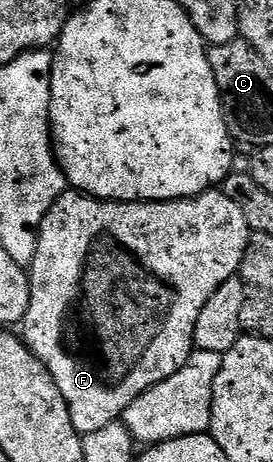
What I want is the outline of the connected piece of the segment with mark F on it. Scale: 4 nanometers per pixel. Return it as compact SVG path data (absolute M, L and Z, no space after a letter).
M67 191L56 199L56 203L52 203L48 215L44 215L42 226L38 229L36 255L28 267L30 302L20 326L20 333L26 346L49 371L60 395L64 397L77 433L85 435L100 431L100 427L115 424L121 418L122 412L140 395L144 395L144 391L156 387L156 383L176 375L176 371L184 367L190 354L195 352L196 319L200 319L204 303L208 303L208 299L216 295L221 285L238 276L238 269L248 251L251 232L248 219L244 219L244 213L238 203L228 199L228 195L220 191L199 193L197 197L185 197L183 201L102 201L98 197Z

